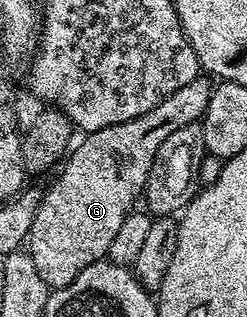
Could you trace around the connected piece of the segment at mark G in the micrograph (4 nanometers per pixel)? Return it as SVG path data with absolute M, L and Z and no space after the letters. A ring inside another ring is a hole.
M198 76L191 84L183 84L179 92L171 92L171 96L151 108L151 112L143 112L143 116L135 116L135 120L123 124L111 124L111 128L99 128L94 134L85 134L82 142L80 139L72 147L60 167L61 175L41 195L27 239L27 253L35 260L39 276L43 276L50 288L71 284L79 272L108 255L112 238L142 197L155 152L159 152L163 140L167 140L175 128L204 119L213 87L208 77Z

